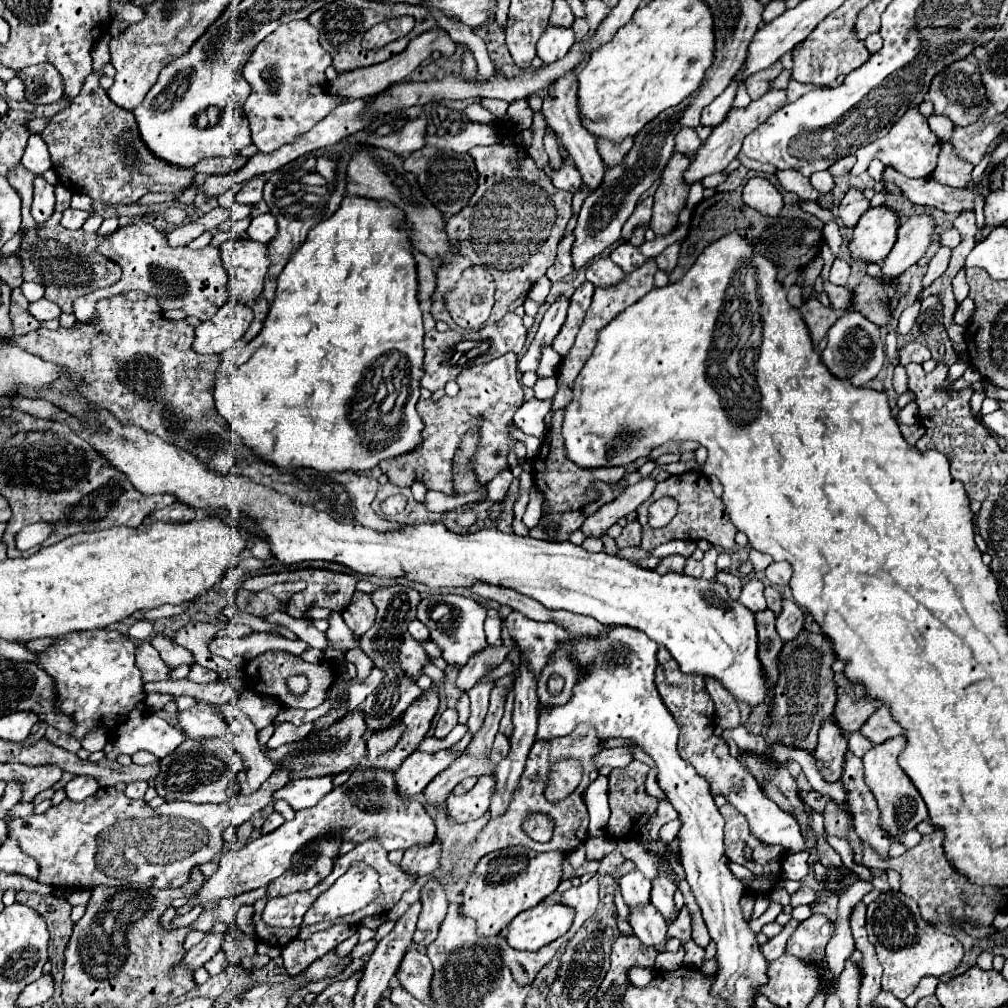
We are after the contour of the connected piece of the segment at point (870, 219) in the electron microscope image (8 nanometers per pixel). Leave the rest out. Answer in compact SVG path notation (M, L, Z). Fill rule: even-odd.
M870 207L854 227L848 243L852 259L880 263L896 243L896 213L888 207Z

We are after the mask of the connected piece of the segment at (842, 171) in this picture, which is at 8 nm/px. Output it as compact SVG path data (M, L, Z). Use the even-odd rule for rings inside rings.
M850 155L850 157L842 157L842 159L838 159L828 171L832 173L832 175L846 175L850 169L852 169L852 165L856 163L856 155Z

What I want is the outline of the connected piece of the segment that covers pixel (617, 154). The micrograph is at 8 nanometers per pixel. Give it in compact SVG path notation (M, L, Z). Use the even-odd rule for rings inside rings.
M596 139L598 145L598 153L602 157L602 161L606 163L606 167L616 167L622 163L622 159L626 157L626 153L632 149L632 139L626 139L624 143L616 145L616 143L606 143L606 139Z

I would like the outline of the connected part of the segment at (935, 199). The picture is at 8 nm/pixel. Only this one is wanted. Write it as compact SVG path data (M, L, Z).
M884 169L884 177L894 181L906 197L916 205L926 205L940 209L944 213L964 213L974 211L974 199L976 197L988 197L988 187L962 187L954 189L948 185L936 183L932 177L926 179L910 179L904 175L898 175L894 169Z

